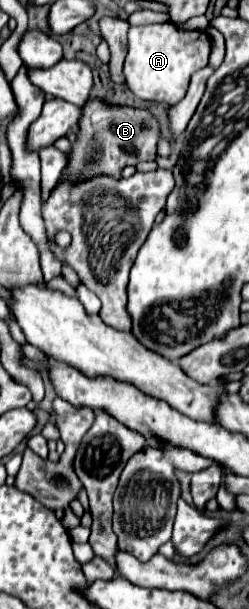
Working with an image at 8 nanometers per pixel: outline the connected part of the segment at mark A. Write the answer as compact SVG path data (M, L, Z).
M174 22L132 26L128 32L128 56L124 62L126 84L142 100L174 106L184 98L192 72L198 72L208 64L210 50L212 42L204 30L180 30Z

